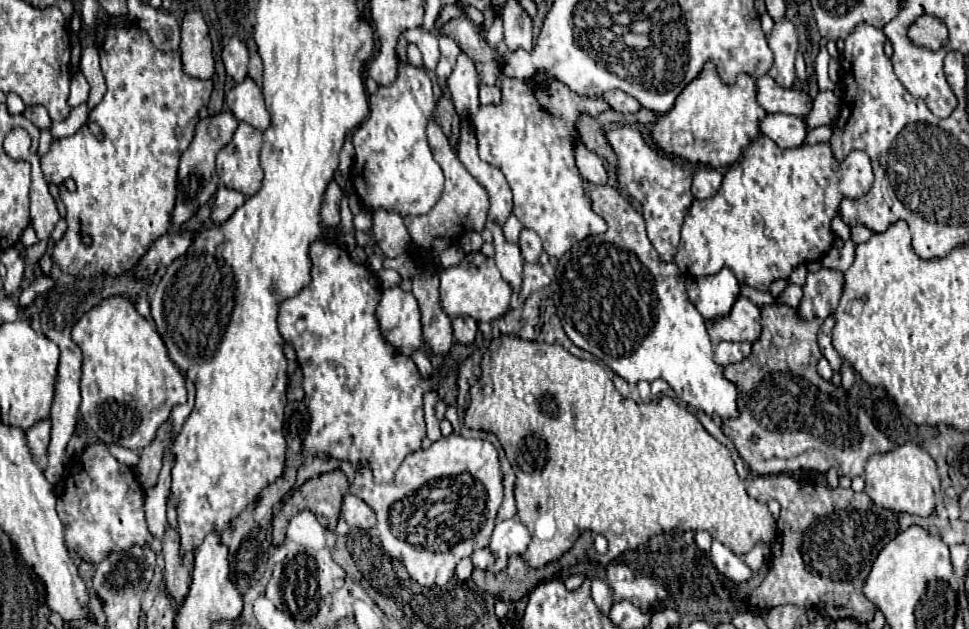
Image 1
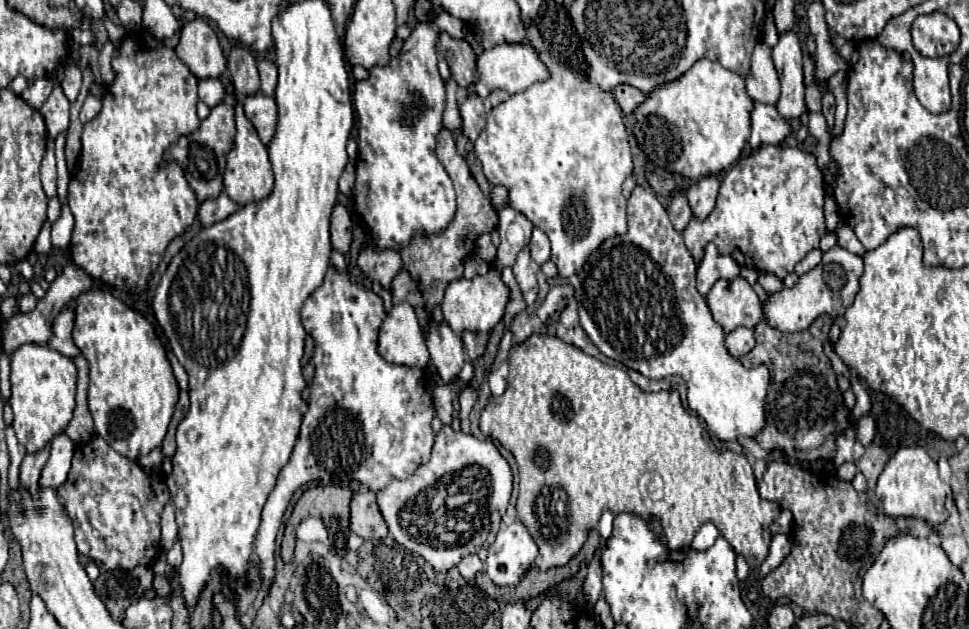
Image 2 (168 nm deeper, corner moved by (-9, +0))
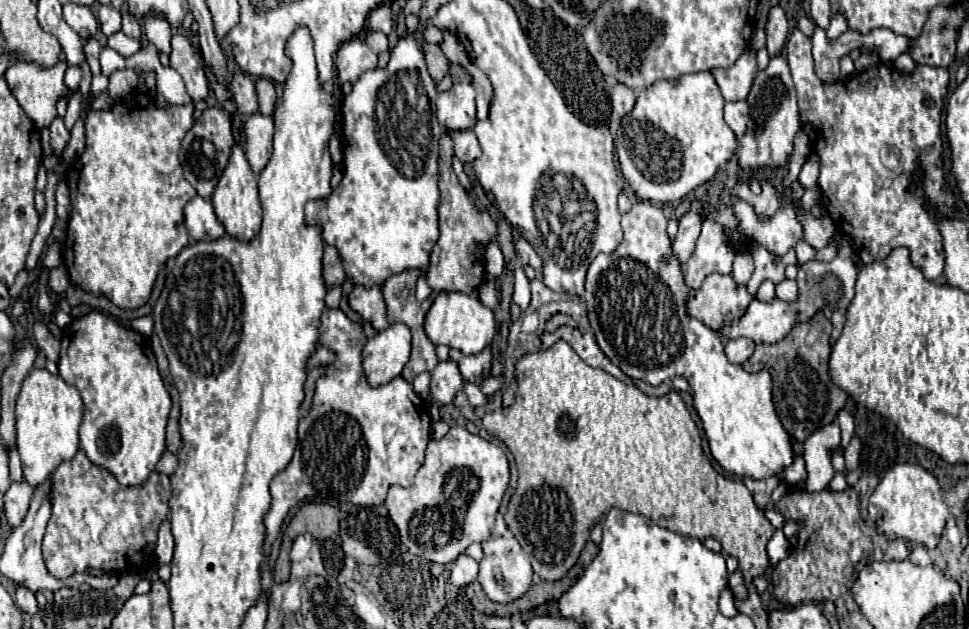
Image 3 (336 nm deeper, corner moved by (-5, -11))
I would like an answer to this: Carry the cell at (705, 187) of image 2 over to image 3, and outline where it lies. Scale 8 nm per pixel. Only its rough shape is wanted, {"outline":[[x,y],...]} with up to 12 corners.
{"outline":[[695,200],[679,220],[671,252],[681,264],[695,250],[703,210]]}

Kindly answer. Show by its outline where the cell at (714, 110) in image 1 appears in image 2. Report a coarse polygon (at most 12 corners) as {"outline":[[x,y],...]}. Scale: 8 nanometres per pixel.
{"outline":[[701,59],[633,115],[657,167],[719,175],[749,141],[745,77]]}

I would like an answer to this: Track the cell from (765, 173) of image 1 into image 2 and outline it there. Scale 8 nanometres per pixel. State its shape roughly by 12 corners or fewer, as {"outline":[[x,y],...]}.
{"outline":[[763,143],[683,231],[779,279],[825,229],[817,157]]}

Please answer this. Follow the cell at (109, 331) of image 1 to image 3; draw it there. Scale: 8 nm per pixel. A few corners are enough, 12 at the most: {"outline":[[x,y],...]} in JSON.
{"outline":[[101,312],[61,336],[87,458],[141,486],[171,396],[141,334]]}

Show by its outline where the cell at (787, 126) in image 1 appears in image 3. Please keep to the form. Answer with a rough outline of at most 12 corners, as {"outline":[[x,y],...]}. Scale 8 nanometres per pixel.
{"outline":[[743,100],[725,102],[725,122],[737,138],[749,122]]}

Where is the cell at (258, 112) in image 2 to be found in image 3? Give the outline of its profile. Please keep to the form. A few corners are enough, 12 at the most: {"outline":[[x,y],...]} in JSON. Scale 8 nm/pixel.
{"outline":[[257,112],[245,118],[245,154],[255,174],[271,158],[275,126]]}

